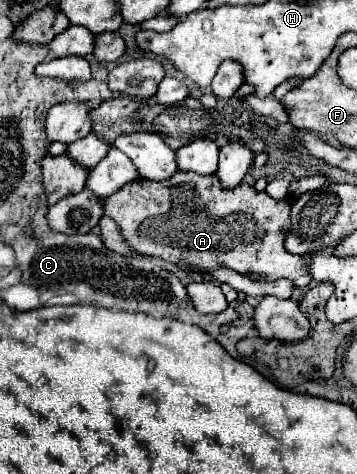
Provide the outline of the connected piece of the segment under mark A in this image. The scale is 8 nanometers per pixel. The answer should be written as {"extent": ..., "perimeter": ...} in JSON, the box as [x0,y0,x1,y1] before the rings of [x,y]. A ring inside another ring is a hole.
{"extent":[102,171,310,287],"perimeter":[[[176,171],[174,177],[166,181],[132,181],[114,195],[104,197],[102,207],[122,227],[124,239],[136,253],[162,257],[170,263],[182,259],[196,269],[216,269],[218,265],[226,265],[242,275],[270,281],[286,277],[296,287],[306,287],[310,283],[310,273],[306,269],[310,255],[292,255],[284,249],[284,237],[290,229],[290,199],[274,201],[266,193],[256,193],[252,185],[240,183],[234,189],[224,191],[216,175]]]}

